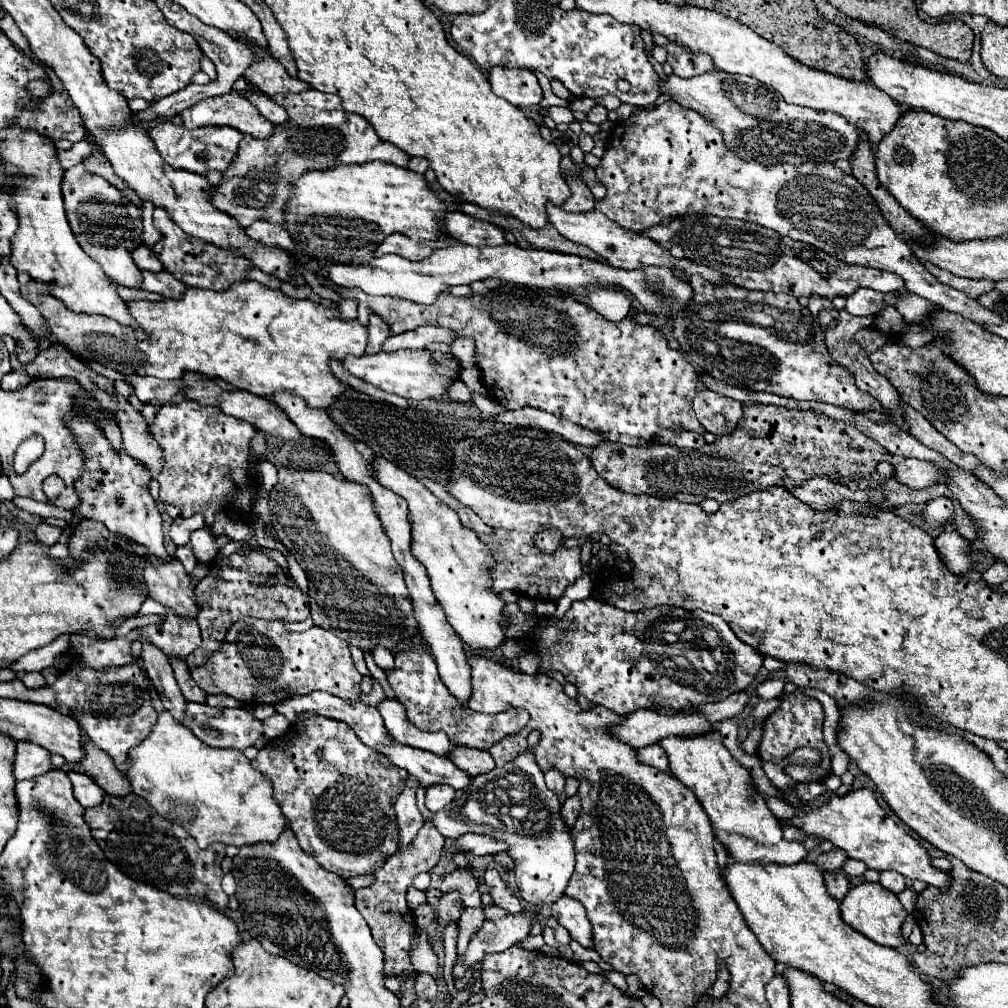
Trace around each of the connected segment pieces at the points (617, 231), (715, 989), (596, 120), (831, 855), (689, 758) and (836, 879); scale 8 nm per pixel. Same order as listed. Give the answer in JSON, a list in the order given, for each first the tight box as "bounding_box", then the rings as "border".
[{"bounding_box":[548,206,724,284],"border":[[[548,206],[548,218],[550,218],[550,224],[564,238],[568,238],[568,240],[572,240],[576,244],[584,244],[584,246],[592,248],[596,254],[600,254],[604,260],[608,260],[610,266],[614,266],[614,268],[636,270],[636,268],[646,268],[646,266],[668,266],[668,268],[680,268],[680,270],[684,270],[686,276],[690,276],[690,274],[702,274],[708,282],[724,284],[722,278],[718,278],[718,274],[714,274],[714,270],[706,270],[706,266],[692,264],[686,258],[684,260],[676,260],[668,250],[662,250],[656,242],[650,242],[648,238],[642,238],[642,234],[622,230],[616,222],[610,222],[610,218],[606,218],[598,210],[592,210],[590,214],[566,214],[562,208]]]},{"bounding_box":[706,962,730,998],"border":[[[718,962],[718,976],[706,994],[710,994],[710,998],[724,998],[728,994],[728,980],[730,980],[730,974],[726,966]]]},{"bounding_box":[586,106,608,124],"border":[[[594,106],[588,114],[586,114],[586,120],[592,122],[592,124],[602,124],[608,116],[608,110],[604,106]]]},{"bounding_box":[814,848,846,872],"border":[[[832,848],[830,852],[818,856],[814,864],[816,864],[822,872],[834,872],[834,870],[840,870],[844,862],[846,862],[846,854],[842,854],[842,850],[834,850],[834,848]]]},{"bounding_box":[660,734,808,866],"border":[[[706,734],[706,738],[664,738],[660,746],[668,754],[670,774],[696,794],[698,802],[710,816],[716,840],[728,850],[734,862],[774,862],[790,866],[806,860],[808,852],[800,842],[786,842],[782,838],[778,818],[768,810],[766,800],[754,790],[750,772],[722,746],[718,734]]]},{"bounding_box":[824,872,850,900],"border":[[[834,872],[834,874],[824,874],[824,884],[828,888],[828,894],[834,898],[834,900],[842,900],[846,896],[846,892],[850,890],[850,884],[848,884],[848,878],[842,874],[842,872]]]}]

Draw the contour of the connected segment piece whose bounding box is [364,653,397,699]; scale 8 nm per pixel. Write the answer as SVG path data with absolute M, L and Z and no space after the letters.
M364 653L364 659L367 665L367 668L369 670L370 676L379 681L379 683L381 684L386 697L390 698L390 699L397 699L394 691L392 690L392 688L390 687L387 677L385 675L385 672L378 668L378 666L376 666L376 663L374 662L373 656L371 653Z

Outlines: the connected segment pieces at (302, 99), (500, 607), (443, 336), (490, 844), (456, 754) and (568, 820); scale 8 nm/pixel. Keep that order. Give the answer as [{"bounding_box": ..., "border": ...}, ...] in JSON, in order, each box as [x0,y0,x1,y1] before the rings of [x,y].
[{"bounding_box":[210,90,410,226],"border":[[[306,90],[298,94],[276,94],[276,102],[288,110],[288,126],[274,126],[274,134],[268,140],[244,136],[220,184],[212,186],[210,202],[232,216],[240,226],[250,226],[254,220],[284,224],[286,198],[290,196],[294,180],[298,180],[304,170],[326,170],[336,164],[366,164],[374,160],[406,168],[410,162],[408,154],[394,144],[382,142],[366,118],[346,112],[336,94]]]},{"bounding_box":[372,456,510,650],"border":[[[376,456],[372,460],[374,468],[372,468],[372,476],[388,490],[394,490],[394,494],[406,498],[408,502],[408,508],[410,508],[410,522],[412,522],[412,556],[424,564],[426,568],[426,574],[430,578],[430,586],[434,590],[434,596],[436,600],[440,602],[440,606],[444,608],[446,612],[446,618],[448,622],[452,624],[452,628],[456,630],[456,634],[470,646],[470,648],[476,648],[476,650],[496,650],[504,640],[504,626],[510,624],[510,620],[504,616],[504,600],[500,598],[500,594],[492,592],[492,576],[490,576],[490,570],[494,568],[496,560],[492,556],[492,550],[478,540],[476,532],[468,530],[462,526],[458,514],[448,508],[444,502],[440,502],[424,484],[420,484],[414,476],[406,474],[402,468],[394,466],[392,462],[388,462],[386,458],[382,456]]]},{"bounding_box":[384,326,454,352],"border":[[[420,326],[418,330],[412,332],[404,332],[398,336],[392,336],[386,346],[384,352],[394,352],[394,350],[422,350],[432,342],[442,342],[442,344],[452,344],[454,342],[454,332],[448,328],[440,328],[440,326]]]},{"bounding_box":[458,834,508,856],"border":[[[464,834],[458,838],[458,848],[460,852],[466,854],[474,854],[474,856],[494,856],[498,852],[506,852],[508,846],[506,842],[500,842],[496,838],[488,838],[488,836],[480,836],[480,834]]]},{"bounding_box":[452,746,494,776],"border":[[[452,746],[452,762],[462,768],[464,772],[478,776],[494,770],[494,760],[490,758],[488,752],[482,750],[466,750],[466,746]]]},{"bounding_box":[562,796,580,828],"border":[[[578,796],[566,798],[566,802],[562,804],[562,820],[568,828],[574,826],[574,822],[578,818],[578,810],[580,810],[580,798]]]}]

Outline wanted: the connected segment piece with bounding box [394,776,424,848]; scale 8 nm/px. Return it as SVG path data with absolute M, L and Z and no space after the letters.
M408 776L406 786L394 804L398 826L400 826L400 848L406 846L406 842L412 842L414 834L424 824L424 818L416 808L416 790L418 790L418 780L414 776Z

